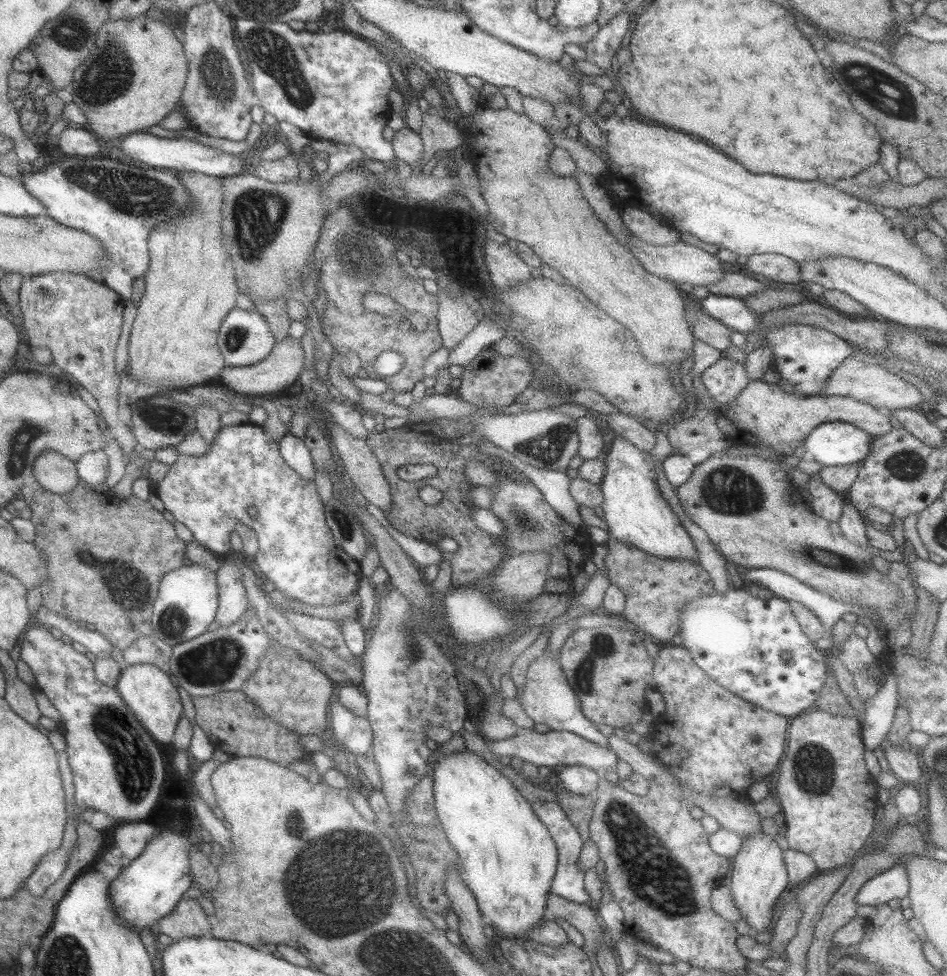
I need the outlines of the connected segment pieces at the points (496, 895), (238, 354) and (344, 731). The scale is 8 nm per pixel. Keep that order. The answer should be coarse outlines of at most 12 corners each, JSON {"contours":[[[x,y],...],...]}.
{"contours":[[[468,749],[436,814],[499,936],[546,919],[559,856],[511,778]],[[234,307],[217,338],[225,366],[258,364],[277,340],[255,309]],[[339,702],[329,707],[334,741],[370,756],[373,730]]]}

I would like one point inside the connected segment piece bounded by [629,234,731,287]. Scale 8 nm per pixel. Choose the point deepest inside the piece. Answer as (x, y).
(681, 263)

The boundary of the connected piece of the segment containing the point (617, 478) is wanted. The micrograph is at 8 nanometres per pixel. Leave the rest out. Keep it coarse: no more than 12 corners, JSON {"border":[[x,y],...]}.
{"border":[[617,435],[604,462],[610,535],[699,564],[654,456]]}

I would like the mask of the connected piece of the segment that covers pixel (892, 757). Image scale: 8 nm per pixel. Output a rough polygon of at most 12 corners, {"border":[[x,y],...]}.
{"border":[[888,746],[890,772],[916,785],[922,774],[914,749]]}

